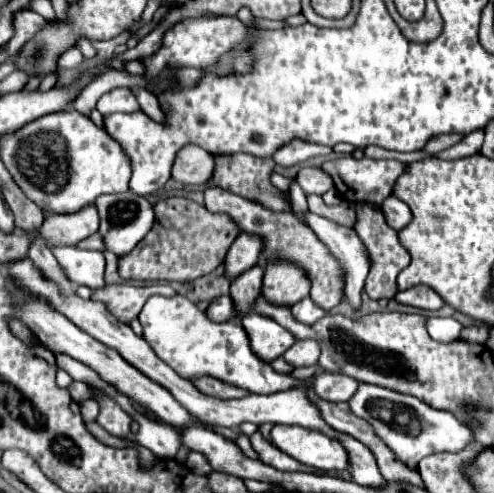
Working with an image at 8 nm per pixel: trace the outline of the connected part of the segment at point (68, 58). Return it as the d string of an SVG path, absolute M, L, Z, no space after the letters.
M72 47L71 49L65 51L65 53L63 53L63 55L61 55L61 57L59 58L59 68L62 65L64 65L66 68L71 66L78 67L78 63L79 65L81 65L84 60L85 57L81 53L79 47Z

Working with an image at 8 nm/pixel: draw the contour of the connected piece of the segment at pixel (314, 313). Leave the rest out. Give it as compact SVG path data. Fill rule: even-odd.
M305 297L305 299L299 301L297 305L293 305L293 307L291 307L291 313L293 313L293 317L295 317L297 321L301 321L301 323L305 323L305 325L313 325L315 321L319 321L319 319L325 315L325 311L323 311L321 307L317 307L309 297Z

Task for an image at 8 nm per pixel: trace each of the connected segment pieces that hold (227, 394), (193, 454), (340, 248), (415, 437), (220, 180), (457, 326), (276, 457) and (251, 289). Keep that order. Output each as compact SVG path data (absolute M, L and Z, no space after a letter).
M201 377L201 379L193 379L193 385L201 391L207 393L211 397L219 397L219 399L237 399L237 397L247 397L249 391L227 385L223 381L217 381L213 377Z
M189 451L189 453L187 453L187 467L189 467L191 471L195 471L197 475L207 475L207 473L211 473L211 467L209 467L207 459L205 459L201 453L197 453L197 451Z
M307 213L307 223L341 263L345 273L345 297L355 309L359 309L363 283L369 273L369 251L363 249L359 235L349 227L341 227L313 213Z
M361 383L357 387L357 393L349 399L351 411L369 421L373 425L373 431L377 431L377 437L381 437L393 453L397 453L399 461L405 461L405 465L417 467L417 463L433 453L461 453L467 445L475 445L473 433L455 419L449 411L433 409L425 403L421 403L413 395L403 395L393 389L377 387L377 385Z
M235 153L235 155L225 155L225 157L215 157L215 173L213 173L213 181L211 185L221 187L229 193L235 193L239 197L245 197L257 205L263 205L269 211L285 211L291 213L291 195L277 189L271 183L271 173L273 173L275 163L271 159L259 159L253 155L245 155L245 153Z
M431 317L427 321L427 331L435 341L449 343L461 335L463 325L453 317Z
M257 431L251 435L251 445L253 449L257 451L257 455L261 457L263 463L275 467L275 469L281 469L281 471L305 471L305 473L323 473L319 469L313 469L313 467L307 467L307 465L301 465L299 461L295 461L293 457L285 455L283 451L279 451L277 447L269 445L267 439L263 439L263 435Z
M255 265L249 271L241 273L241 277L231 281L231 297L237 307L237 317L253 309L253 301L257 301L257 297L261 295L261 279L263 279L263 269Z

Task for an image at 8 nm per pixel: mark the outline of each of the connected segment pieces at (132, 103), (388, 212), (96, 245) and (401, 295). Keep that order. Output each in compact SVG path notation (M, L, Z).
M125 87L111 89L109 93L101 95L101 99L97 101L97 111L103 117L109 117L109 113L133 113L137 109L139 109L139 105L137 105L133 93Z
M389 195L389 197L383 201L381 211L383 211L383 215L385 215L387 225L389 225L391 229L395 229L395 231L401 231L401 229L411 221L411 211L409 211L409 207L407 207L401 199L397 199L395 195Z
M93 233L93 235L89 235L87 239L79 241L79 243L77 243L77 247L79 247L79 249L95 249L95 251L103 251L103 249L105 249L99 233Z
M415 285L411 289L397 291L395 301L403 303L403 305L417 307L417 309L429 309L429 311L435 311L435 309L443 307L443 299L427 285Z

